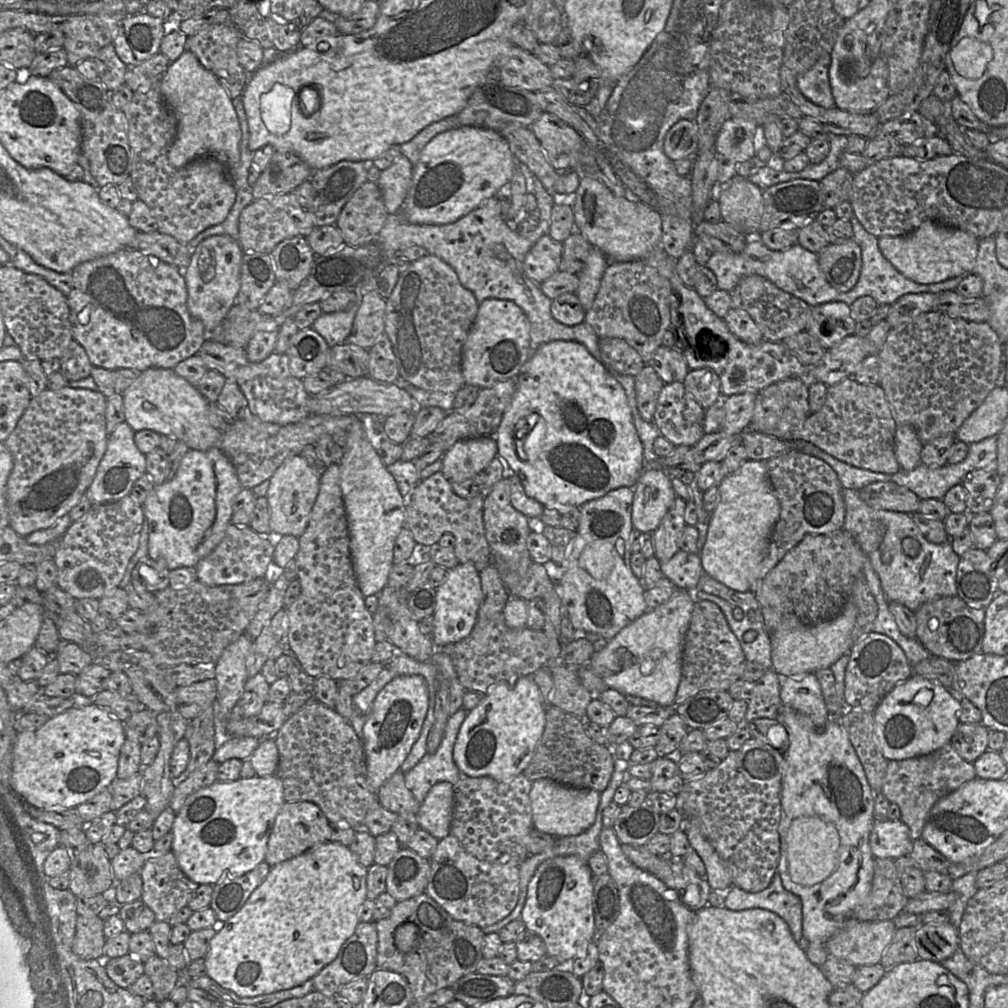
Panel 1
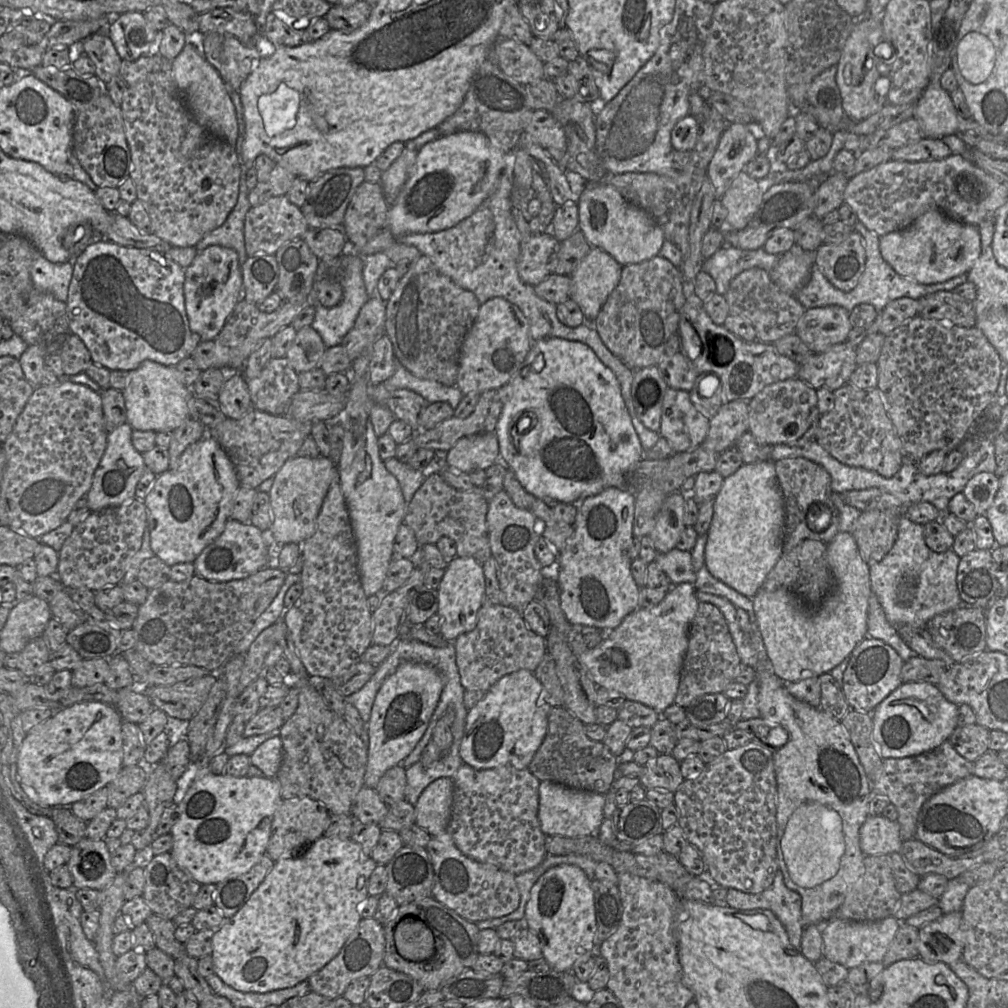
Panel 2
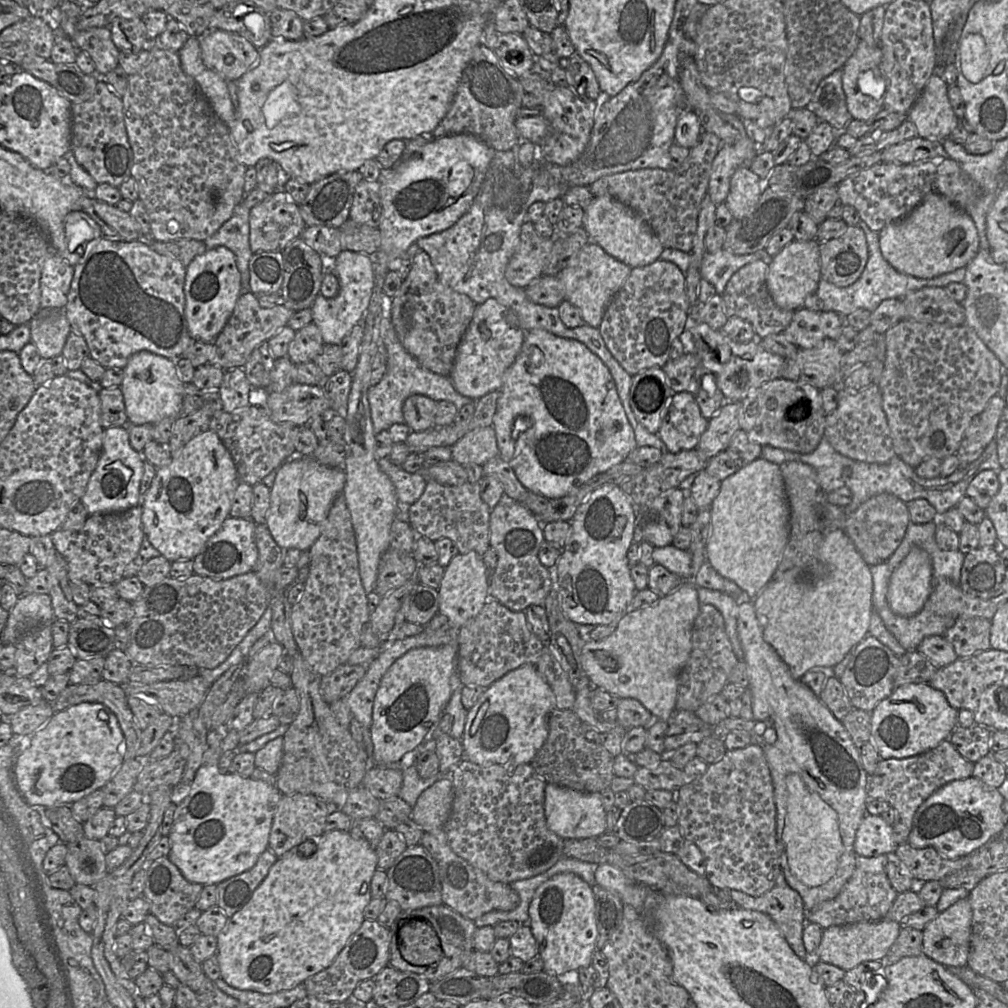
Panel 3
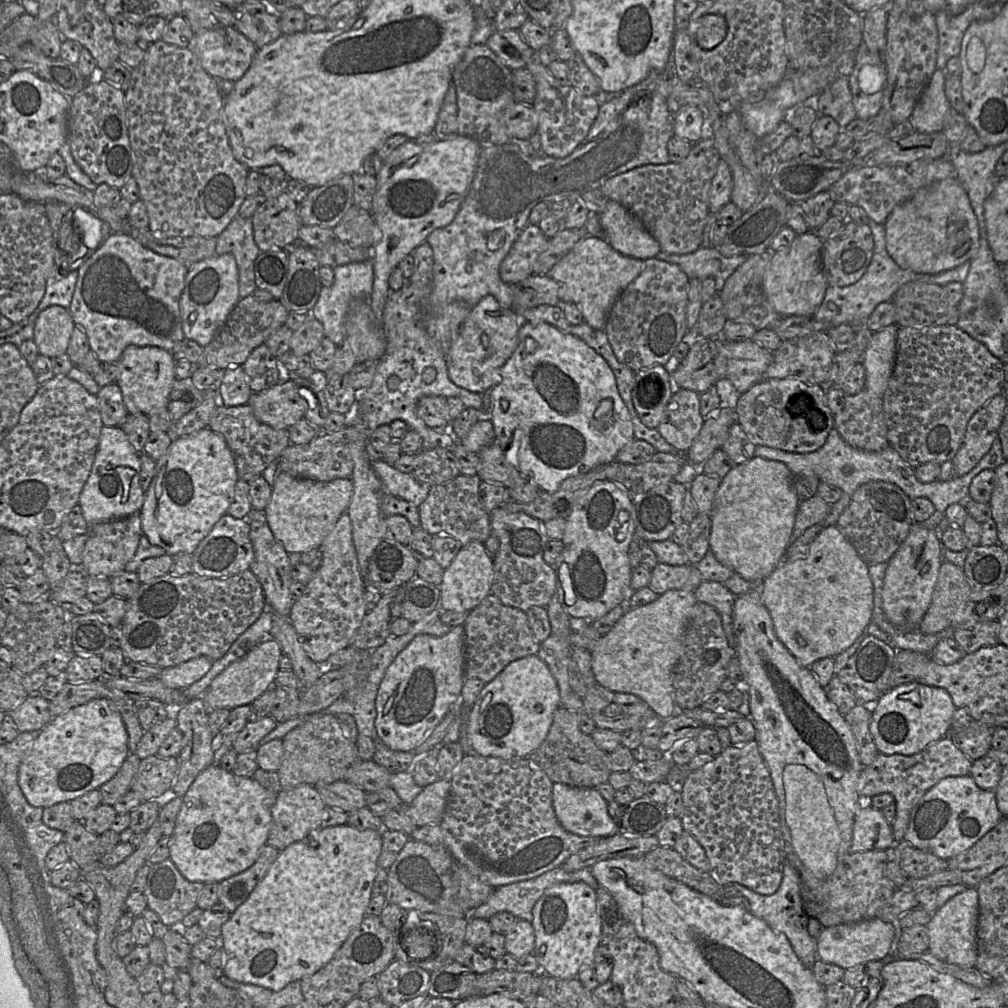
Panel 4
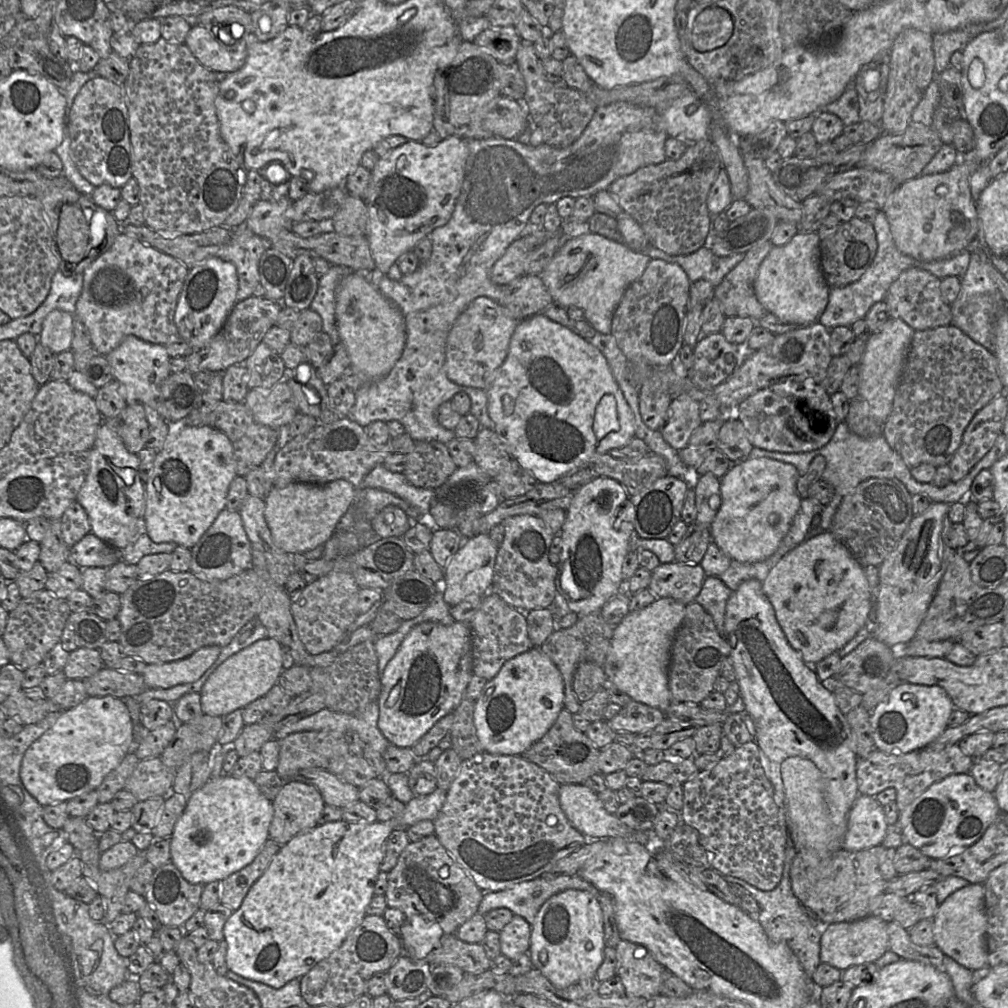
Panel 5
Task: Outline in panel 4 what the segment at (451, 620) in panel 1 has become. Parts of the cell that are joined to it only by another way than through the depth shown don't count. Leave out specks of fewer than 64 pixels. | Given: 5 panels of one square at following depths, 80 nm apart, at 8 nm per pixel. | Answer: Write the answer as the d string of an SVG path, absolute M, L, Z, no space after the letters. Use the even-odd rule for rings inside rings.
M472 541L464 546L444 570L443 579L438 586L440 590L439 605L445 611L470 612L475 609L489 594L493 580L494 560L488 555L485 545Z

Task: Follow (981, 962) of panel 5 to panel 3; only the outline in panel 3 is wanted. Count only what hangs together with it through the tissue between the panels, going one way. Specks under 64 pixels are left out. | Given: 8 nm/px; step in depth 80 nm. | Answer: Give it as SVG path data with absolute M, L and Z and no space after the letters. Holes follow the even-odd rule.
M969 898L958 900L922 929L922 954L945 967L966 966L971 923Z

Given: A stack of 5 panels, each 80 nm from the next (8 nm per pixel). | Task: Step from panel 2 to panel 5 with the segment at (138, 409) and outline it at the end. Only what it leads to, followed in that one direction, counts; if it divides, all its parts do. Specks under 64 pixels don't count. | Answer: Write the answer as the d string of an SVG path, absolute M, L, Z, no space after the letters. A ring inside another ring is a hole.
M128 335L120 345L106 355L114 380L122 387L127 405L156 401L162 383L171 374L170 356L166 345L146 342L135 335Z

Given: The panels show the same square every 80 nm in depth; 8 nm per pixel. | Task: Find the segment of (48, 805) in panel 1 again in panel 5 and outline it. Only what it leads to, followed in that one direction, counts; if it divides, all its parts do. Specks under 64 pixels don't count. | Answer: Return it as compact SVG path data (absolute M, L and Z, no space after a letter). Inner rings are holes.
M89 696L83 702L65 712L62 712L55 723L26 750L20 767L20 778L27 791L43 806L53 805L96 790L104 778L122 762L124 757L134 751L133 722L125 702L113 696Z

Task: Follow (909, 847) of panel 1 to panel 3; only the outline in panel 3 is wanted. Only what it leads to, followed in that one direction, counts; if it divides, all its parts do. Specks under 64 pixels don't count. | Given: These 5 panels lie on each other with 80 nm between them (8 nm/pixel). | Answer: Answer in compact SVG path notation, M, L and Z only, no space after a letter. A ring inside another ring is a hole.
M865 815L857 829L854 842L857 856L887 855L895 852L898 846L892 825L889 825L881 815Z

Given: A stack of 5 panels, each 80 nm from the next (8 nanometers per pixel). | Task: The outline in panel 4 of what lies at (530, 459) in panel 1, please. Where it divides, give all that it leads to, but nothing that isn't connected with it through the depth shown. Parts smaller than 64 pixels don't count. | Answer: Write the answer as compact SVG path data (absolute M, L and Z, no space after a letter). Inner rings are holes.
M545 322L521 323L517 348L502 367L501 380L486 393L490 395L495 442L513 467L548 493L558 491L561 483L569 477L586 474L599 465L613 462L618 452L635 439L630 413L607 361L580 338ZM606 398L613 402L613 421L607 427L599 428L594 413ZM502 399L510 403L506 412L501 408Z

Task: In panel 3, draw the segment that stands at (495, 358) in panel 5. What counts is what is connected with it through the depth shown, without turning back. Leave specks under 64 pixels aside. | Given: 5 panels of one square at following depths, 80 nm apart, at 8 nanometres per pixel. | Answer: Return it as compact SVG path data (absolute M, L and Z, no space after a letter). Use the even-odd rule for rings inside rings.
M489 298L477 305L472 320L464 333L454 360L450 379L463 396L478 400L489 392L499 390L506 371L518 356L526 331L513 310Z

